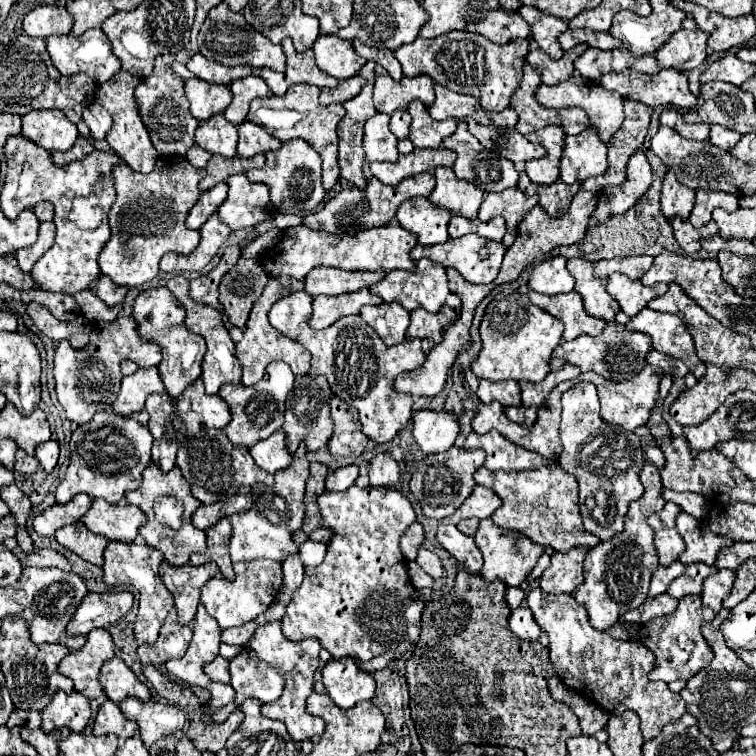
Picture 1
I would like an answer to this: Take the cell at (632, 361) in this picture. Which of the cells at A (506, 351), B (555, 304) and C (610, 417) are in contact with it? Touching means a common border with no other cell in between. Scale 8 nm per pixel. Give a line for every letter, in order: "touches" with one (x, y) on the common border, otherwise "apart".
A: touches (551, 354)
B: touches (585, 334)
C: touches (611, 379)

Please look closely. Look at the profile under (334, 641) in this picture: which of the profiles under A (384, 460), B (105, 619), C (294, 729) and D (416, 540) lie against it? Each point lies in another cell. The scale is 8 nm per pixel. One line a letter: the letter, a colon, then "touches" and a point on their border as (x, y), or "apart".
A: touches (382, 486)
B: apart
C: touches (298, 640)
D: touches (402, 534)

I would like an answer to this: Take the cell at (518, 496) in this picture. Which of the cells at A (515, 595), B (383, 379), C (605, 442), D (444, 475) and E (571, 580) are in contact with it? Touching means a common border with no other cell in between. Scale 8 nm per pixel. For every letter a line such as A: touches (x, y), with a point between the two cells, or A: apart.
A: apart
B: apart
C: touches (578, 501)
D: touches (474, 474)
E: touches (572, 548)

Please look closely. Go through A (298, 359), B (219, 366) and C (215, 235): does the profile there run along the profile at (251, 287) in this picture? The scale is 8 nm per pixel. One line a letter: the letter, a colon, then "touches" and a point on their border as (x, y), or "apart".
A: touches (255, 301)
B: touches (224, 317)
C: apart

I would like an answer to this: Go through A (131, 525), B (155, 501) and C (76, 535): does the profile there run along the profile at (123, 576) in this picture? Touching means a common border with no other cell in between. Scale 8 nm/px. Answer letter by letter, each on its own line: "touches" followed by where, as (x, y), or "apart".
A: touches (123, 542)
B: touches (154, 547)
C: touches (103, 554)

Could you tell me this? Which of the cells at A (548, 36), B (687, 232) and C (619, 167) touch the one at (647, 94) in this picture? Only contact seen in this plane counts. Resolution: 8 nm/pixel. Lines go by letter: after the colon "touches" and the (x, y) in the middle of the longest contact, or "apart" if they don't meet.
A: apart
B: apart
C: touches (640, 102)

